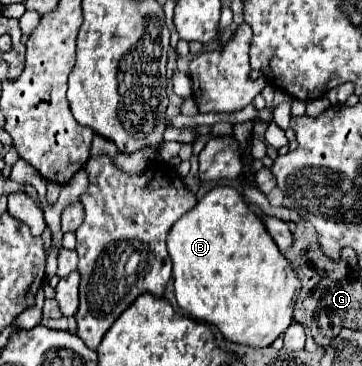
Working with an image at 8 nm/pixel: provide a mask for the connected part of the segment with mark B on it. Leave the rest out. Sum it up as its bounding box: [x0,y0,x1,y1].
[168,187,300,347]

